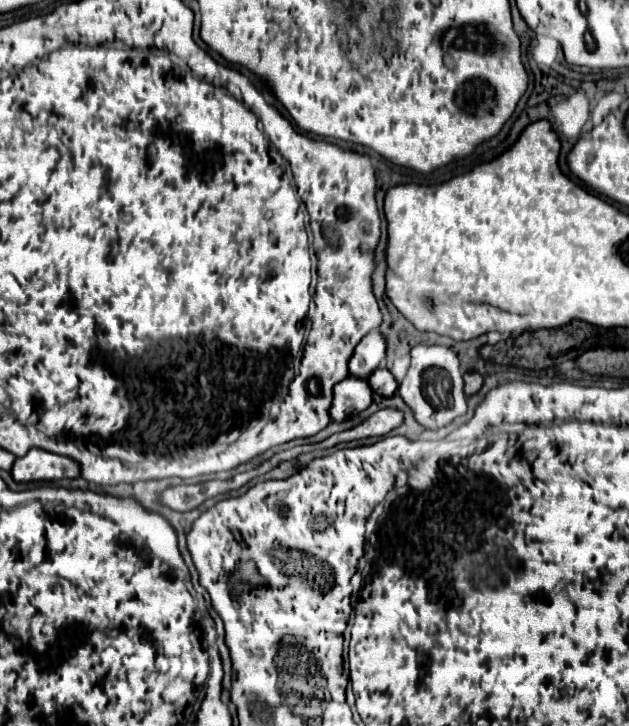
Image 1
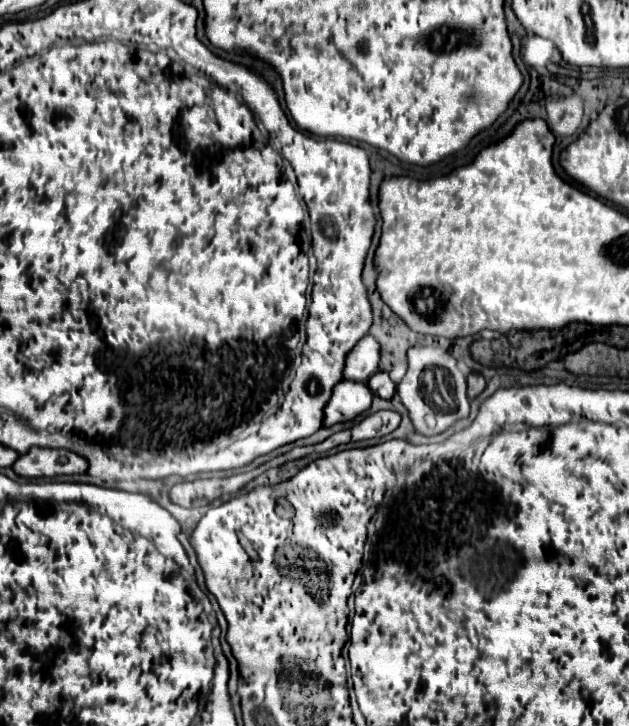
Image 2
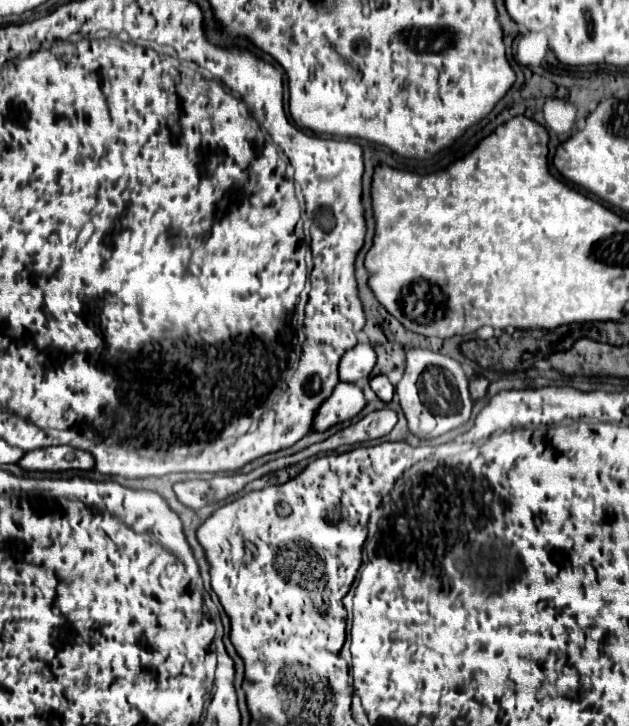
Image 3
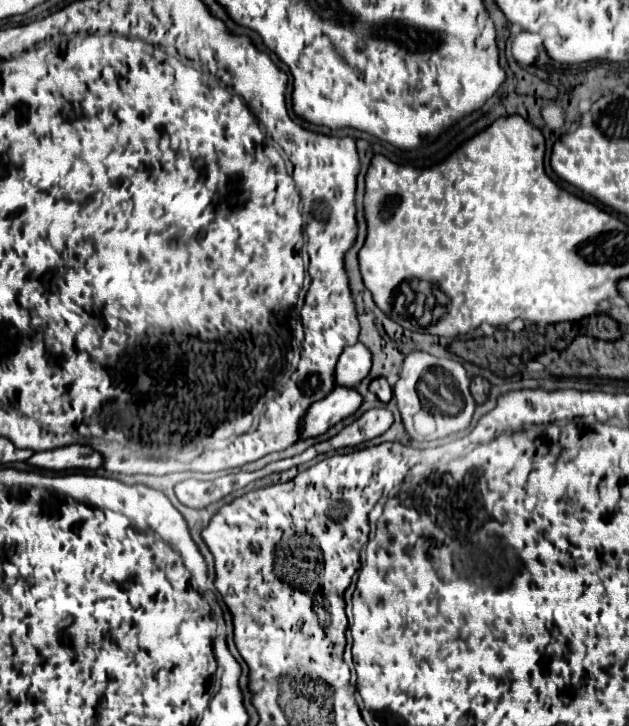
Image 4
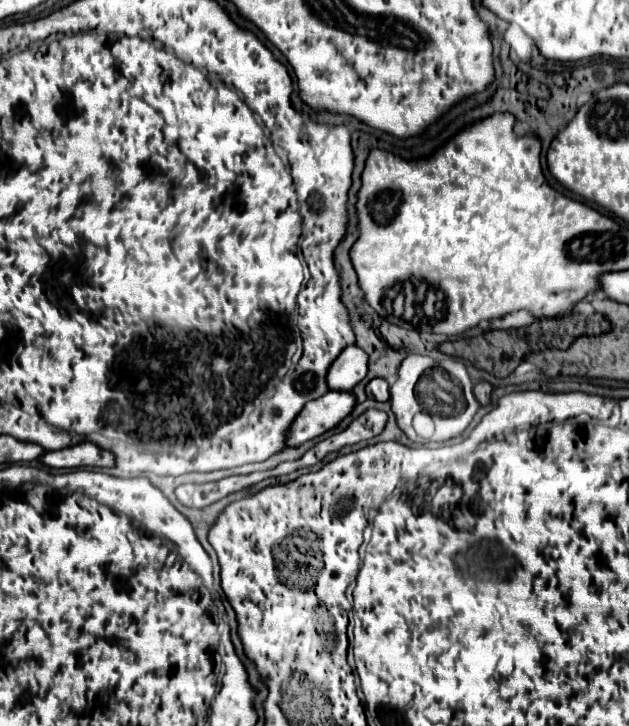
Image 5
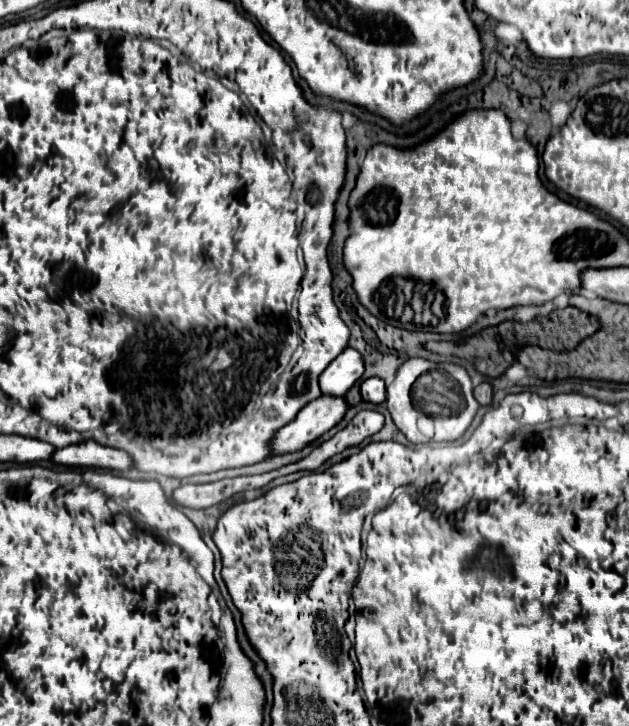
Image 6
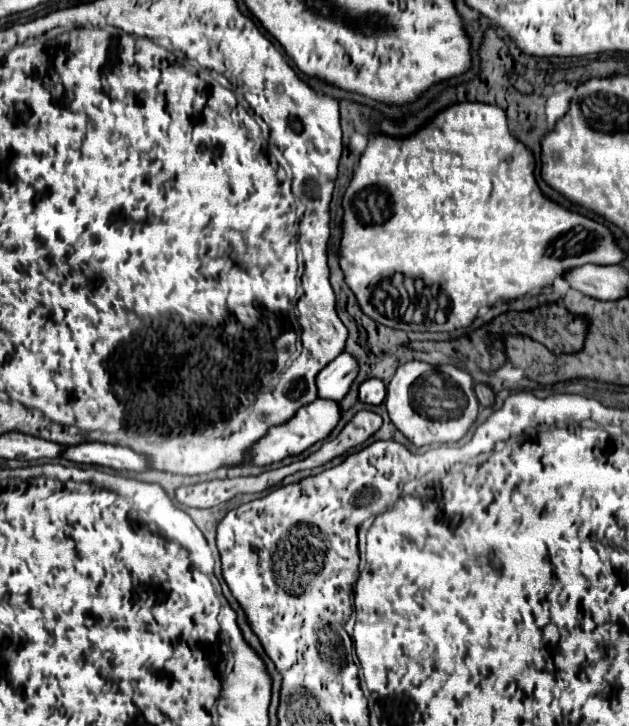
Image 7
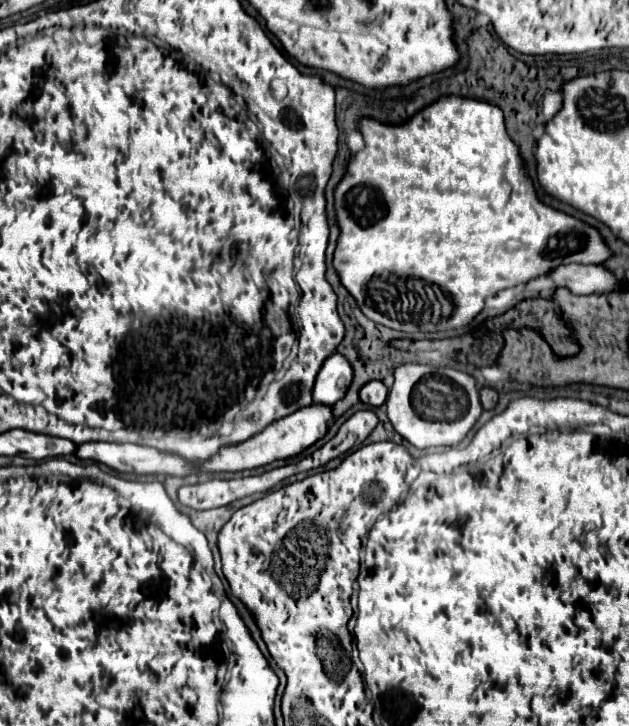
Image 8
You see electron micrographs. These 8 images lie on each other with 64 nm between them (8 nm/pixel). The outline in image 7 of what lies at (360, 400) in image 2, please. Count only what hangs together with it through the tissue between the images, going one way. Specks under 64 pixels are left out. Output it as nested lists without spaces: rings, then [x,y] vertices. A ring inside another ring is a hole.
[[[318,398],[312,404],[308,404],[308,408],[300,408],[300,412],[296,412],[296,416],[292,420],[288,420],[288,424],[270,428],[268,436],[264,436],[264,440],[260,440],[260,444],[256,444],[256,452],[252,452],[250,464],[264,466],[264,464],[280,462],[288,456],[296,456],[296,454],[304,452],[306,448],[310,448],[312,444],[324,440],[334,430],[338,420],[340,420],[340,404],[334,400]]]

